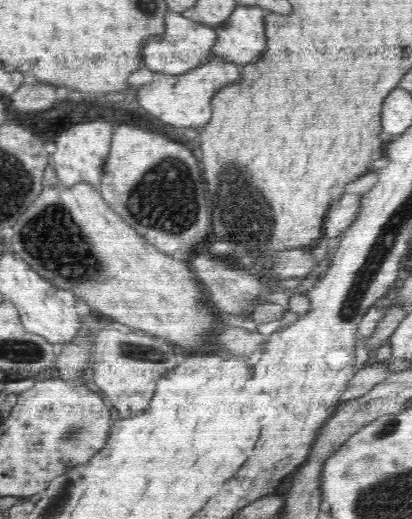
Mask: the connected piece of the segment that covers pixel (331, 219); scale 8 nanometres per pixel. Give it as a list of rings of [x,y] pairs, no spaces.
[[[357,192],[353,195],[343,195],[337,203],[328,207],[324,217],[323,237],[337,238],[341,232],[346,231],[358,214],[361,196],[364,196],[364,193],[363,195],[357,195]]]

